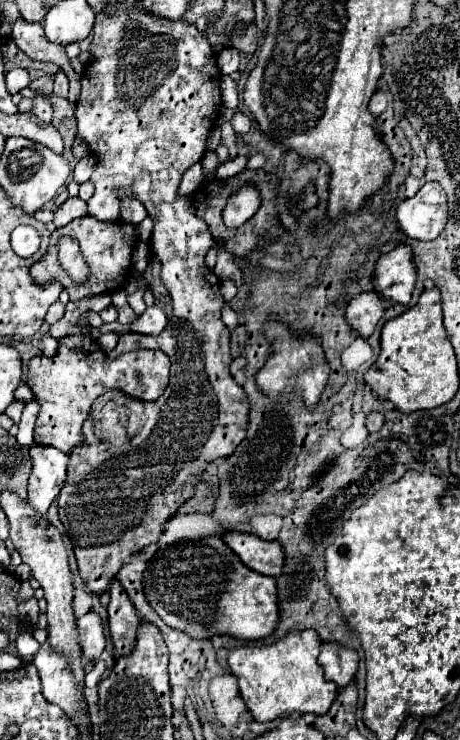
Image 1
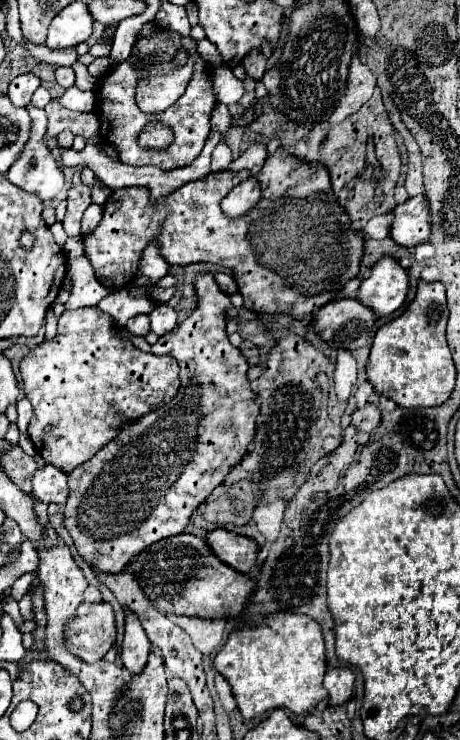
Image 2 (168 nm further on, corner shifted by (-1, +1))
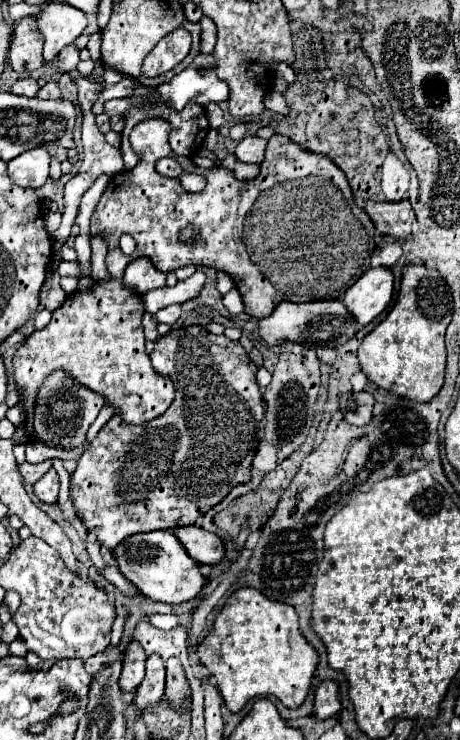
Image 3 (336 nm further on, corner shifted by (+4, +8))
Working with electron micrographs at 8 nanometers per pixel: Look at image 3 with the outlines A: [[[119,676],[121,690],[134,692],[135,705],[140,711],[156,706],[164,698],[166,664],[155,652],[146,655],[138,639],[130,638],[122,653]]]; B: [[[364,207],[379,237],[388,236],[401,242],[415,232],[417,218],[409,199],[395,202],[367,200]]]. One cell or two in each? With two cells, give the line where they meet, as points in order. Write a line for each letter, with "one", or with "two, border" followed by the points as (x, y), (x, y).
A: two, border (148, 655), (145, 659), (144, 676), (134, 691)
B: one

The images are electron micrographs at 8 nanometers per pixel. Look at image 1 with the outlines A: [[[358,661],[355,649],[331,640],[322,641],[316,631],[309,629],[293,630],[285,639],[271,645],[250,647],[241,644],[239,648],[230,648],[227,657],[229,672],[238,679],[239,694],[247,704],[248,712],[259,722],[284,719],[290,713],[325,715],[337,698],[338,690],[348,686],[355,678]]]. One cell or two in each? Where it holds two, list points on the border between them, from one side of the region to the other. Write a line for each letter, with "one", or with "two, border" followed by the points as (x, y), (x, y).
A: two, border (322, 641), (317, 661), (322, 667), (324, 676), (340, 688)

